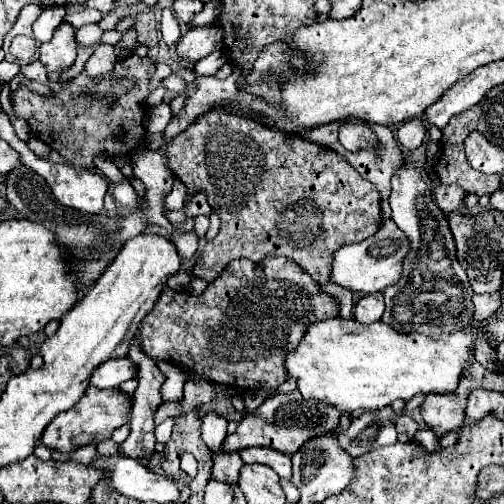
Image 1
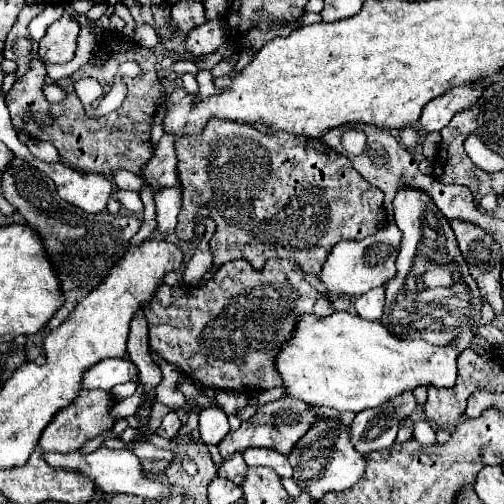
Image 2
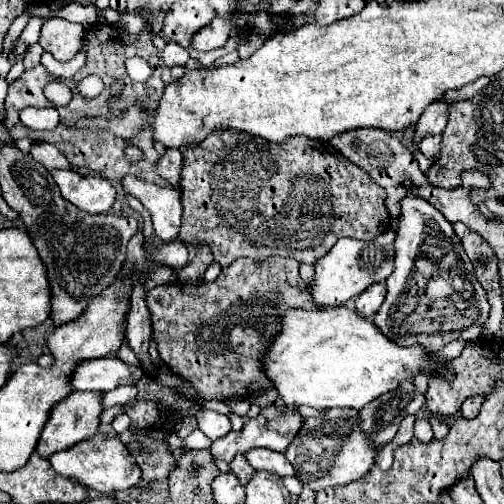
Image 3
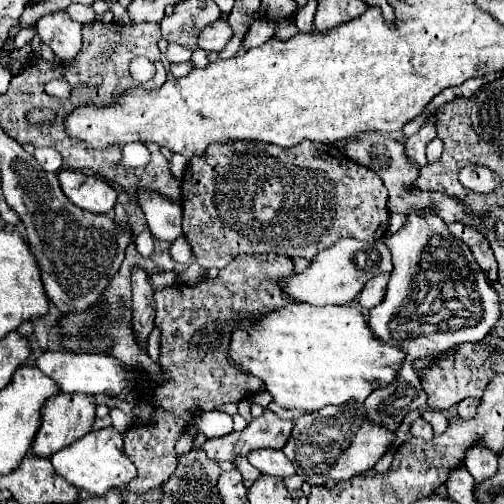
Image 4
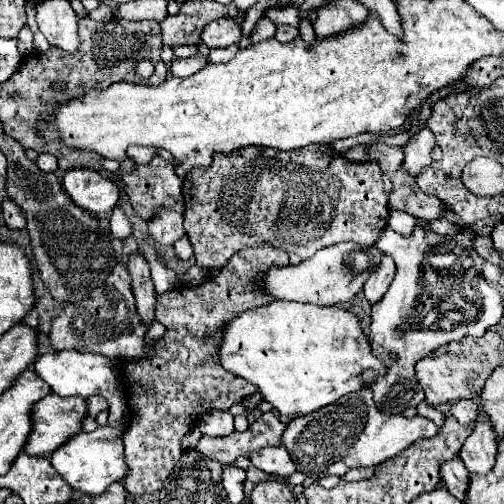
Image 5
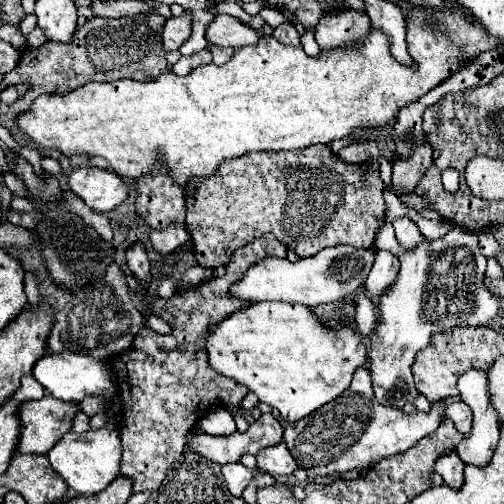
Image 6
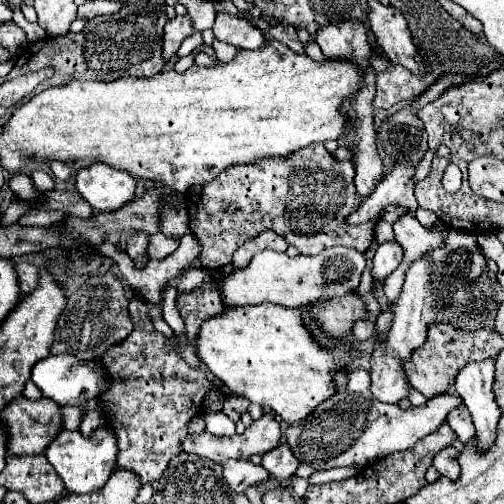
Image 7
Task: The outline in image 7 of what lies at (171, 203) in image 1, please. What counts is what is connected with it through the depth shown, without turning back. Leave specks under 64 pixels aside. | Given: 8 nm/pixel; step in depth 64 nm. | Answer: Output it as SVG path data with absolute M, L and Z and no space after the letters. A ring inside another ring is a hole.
M154 234L150 244L148 244L148 258L166 258L168 254L172 254L178 248L178 240L168 240L164 234Z

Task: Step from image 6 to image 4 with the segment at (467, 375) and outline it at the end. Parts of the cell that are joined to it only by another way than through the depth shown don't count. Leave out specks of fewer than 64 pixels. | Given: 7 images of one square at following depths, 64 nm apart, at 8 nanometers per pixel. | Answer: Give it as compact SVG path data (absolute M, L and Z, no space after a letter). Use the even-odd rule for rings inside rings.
M474 444L472 448L468 448L468 452L464 456L464 466L478 485L484 478L492 476L497 471L498 456L492 450L488 450L480 444Z

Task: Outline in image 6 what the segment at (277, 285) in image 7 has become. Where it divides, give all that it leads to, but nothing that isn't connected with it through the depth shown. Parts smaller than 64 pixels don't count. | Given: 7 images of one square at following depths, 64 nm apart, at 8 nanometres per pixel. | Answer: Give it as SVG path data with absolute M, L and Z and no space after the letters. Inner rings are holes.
M332 246L324 248L316 256L310 258L298 258L296 262L290 262L288 258L276 258L276 256L264 256L256 264L248 268L248 272L236 280L228 294L232 298L238 298L242 302L264 302L264 300L278 300L288 304L304 304L304 306L316 306L316 304L330 304L340 302L348 298L368 276L374 262L374 250L358 250L350 246Z

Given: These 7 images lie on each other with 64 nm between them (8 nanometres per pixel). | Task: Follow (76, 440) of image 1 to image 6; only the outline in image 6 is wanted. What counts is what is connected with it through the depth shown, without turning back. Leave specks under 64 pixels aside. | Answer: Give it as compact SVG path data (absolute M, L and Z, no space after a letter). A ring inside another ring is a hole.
M52 396L30 400L20 404L20 440L16 452L22 454L46 454L64 432L70 430L74 414L80 404L64 404Z

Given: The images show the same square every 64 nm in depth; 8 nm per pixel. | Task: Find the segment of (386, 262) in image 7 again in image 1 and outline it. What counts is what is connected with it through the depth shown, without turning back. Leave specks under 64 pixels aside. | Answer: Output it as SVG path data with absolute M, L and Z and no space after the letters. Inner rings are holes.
M382 292L366 294L354 306L354 318L360 320L362 324L378 322L382 318L382 314L384 314L384 296L382 296Z

